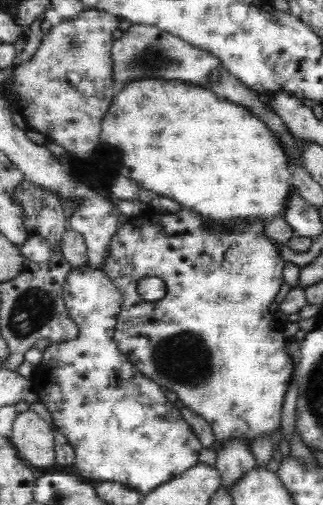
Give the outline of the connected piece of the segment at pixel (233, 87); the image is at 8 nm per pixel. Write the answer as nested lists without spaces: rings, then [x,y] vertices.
[[[133,25],[126,31],[121,39],[114,40],[112,47],[113,82],[122,86],[136,79],[176,79],[180,82],[192,83],[194,86],[202,86],[215,93],[218,97],[227,99],[232,103],[239,103],[247,107],[256,117],[259,117],[275,136],[284,138],[285,151],[293,147],[293,141],[289,137],[289,130],[286,124],[266,106],[255,90],[248,90],[244,84],[232,76],[220,64],[211,52],[202,48],[193,47],[185,43],[176,35],[161,31],[155,26]]]

